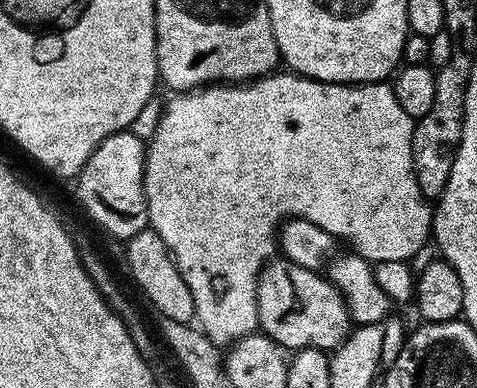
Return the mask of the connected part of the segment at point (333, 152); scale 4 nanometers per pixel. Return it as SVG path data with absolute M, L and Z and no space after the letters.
M273 71L267 77L258 77L247 83L217 83L177 92L169 99L152 138L146 141L144 194L148 204L149 226L159 235L162 243L166 243L182 279L186 279L186 287L190 287L190 295L194 295L195 320L199 328L219 347L231 346L257 332L260 323L256 302L258 279L265 265L277 256L278 230L283 222L301 217L322 227L322 231L334 238L352 237L351 248L373 263L390 259L411 262L412 256L430 241L434 209L429 198L422 195L412 166L414 119L402 111L395 88L383 81L373 81L370 85L335 85L302 77L291 71L280 72Z

